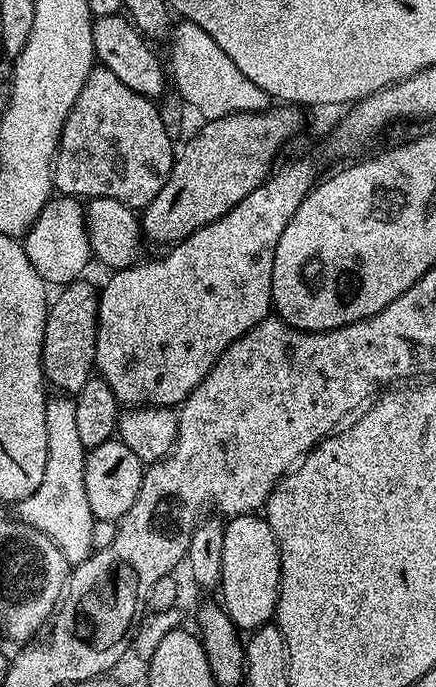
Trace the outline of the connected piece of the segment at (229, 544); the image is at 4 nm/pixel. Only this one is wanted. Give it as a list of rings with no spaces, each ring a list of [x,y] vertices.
[[[263,515],[233,516],[225,523],[218,595],[224,611],[236,623],[237,629],[245,633],[255,632],[275,617],[280,597],[280,547]]]

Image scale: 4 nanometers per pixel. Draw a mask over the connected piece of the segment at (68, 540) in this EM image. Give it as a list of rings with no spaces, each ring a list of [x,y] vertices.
[[[68,394],[49,395],[46,402],[46,474],[42,474],[42,483],[38,490],[30,494],[30,498],[19,501],[19,519],[25,520],[30,526],[42,530],[46,538],[58,546],[70,566],[75,566],[83,562],[85,558],[91,556],[94,549],[92,546],[91,534],[94,517],[90,510],[90,502],[86,502],[86,478],[84,477],[84,458],[86,449],[82,446],[78,438],[78,417],[75,416],[75,399]]]

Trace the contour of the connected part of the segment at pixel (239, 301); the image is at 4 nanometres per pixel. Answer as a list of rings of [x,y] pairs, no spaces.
[[[294,160],[290,164],[282,164],[273,171],[262,186],[250,190],[250,194],[246,194],[246,198],[242,198],[242,202],[238,202],[238,206],[234,206],[229,212],[222,214],[222,218],[202,226],[194,234],[181,240],[179,244],[171,245],[165,251],[168,253],[161,260],[146,261],[147,259],[145,259],[143,262],[133,264],[131,268],[113,271],[109,275],[112,277],[105,282],[104,288],[102,284],[98,292],[100,305],[96,319],[96,363],[94,368],[99,379],[105,380],[110,386],[117,405],[171,408],[183,404],[187,396],[196,389],[198,382],[202,382],[202,378],[206,378],[206,374],[210,374],[214,362],[218,362],[220,355],[234,341],[242,338],[242,334],[246,334],[254,326],[258,326],[258,322],[269,319],[270,313],[273,311],[272,271],[274,270],[274,250],[278,250],[278,238],[282,238],[282,230],[286,230],[290,218],[294,218],[298,206],[302,206],[302,202],[308,197],[308,193],[312,191],[318,180],[316,168],[308,160]]]

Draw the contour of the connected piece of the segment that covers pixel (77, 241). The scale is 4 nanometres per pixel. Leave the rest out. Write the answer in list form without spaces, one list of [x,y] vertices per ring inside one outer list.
[[[57,195],[49,200],[42,214],[38,214],[28,233],[23,236],[22,243],[26,250],[26,258],[30,258],[30,266],[38,270],[45,284],[63,286],[81,279],[85,275],[84,267],[87,266],[88,260],[93,259],[86,230],[84,204],[74,196]]]

